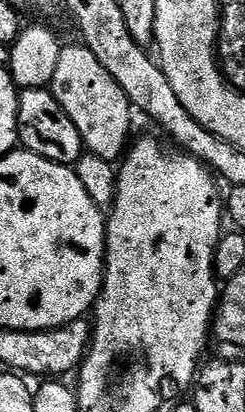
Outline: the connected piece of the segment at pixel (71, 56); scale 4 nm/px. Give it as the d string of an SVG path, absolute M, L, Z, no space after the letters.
M83 43L66 44L62 48L51 92L59 107L67 111L67 119L75 123L75 131L79 131L81 144L90 154L110 163L120 162L126 156L134 136L135 106L123 87L119 87L119 83L111 79L107 67L103 67L103 63L99 63L99 59L95 59L93 52Z

